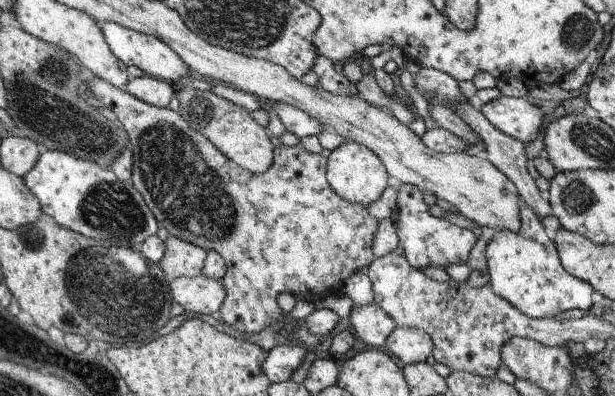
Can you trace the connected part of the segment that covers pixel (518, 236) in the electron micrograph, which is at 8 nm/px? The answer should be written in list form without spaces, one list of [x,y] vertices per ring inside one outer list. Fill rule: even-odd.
[[[528,205],[519,207],[521,226],[518,231],[496,231],[492,240],[486,245],[488,273],[490,281],[488,285],[498,297],[511,303],[524,315],[531,318],[552,318],[568,309],[580,308],[586,312],[593,305],[591,302],[593,287],[586,281],[570,275],[563,267],[555,243],[550,240],[542,226],[541,218]]]

